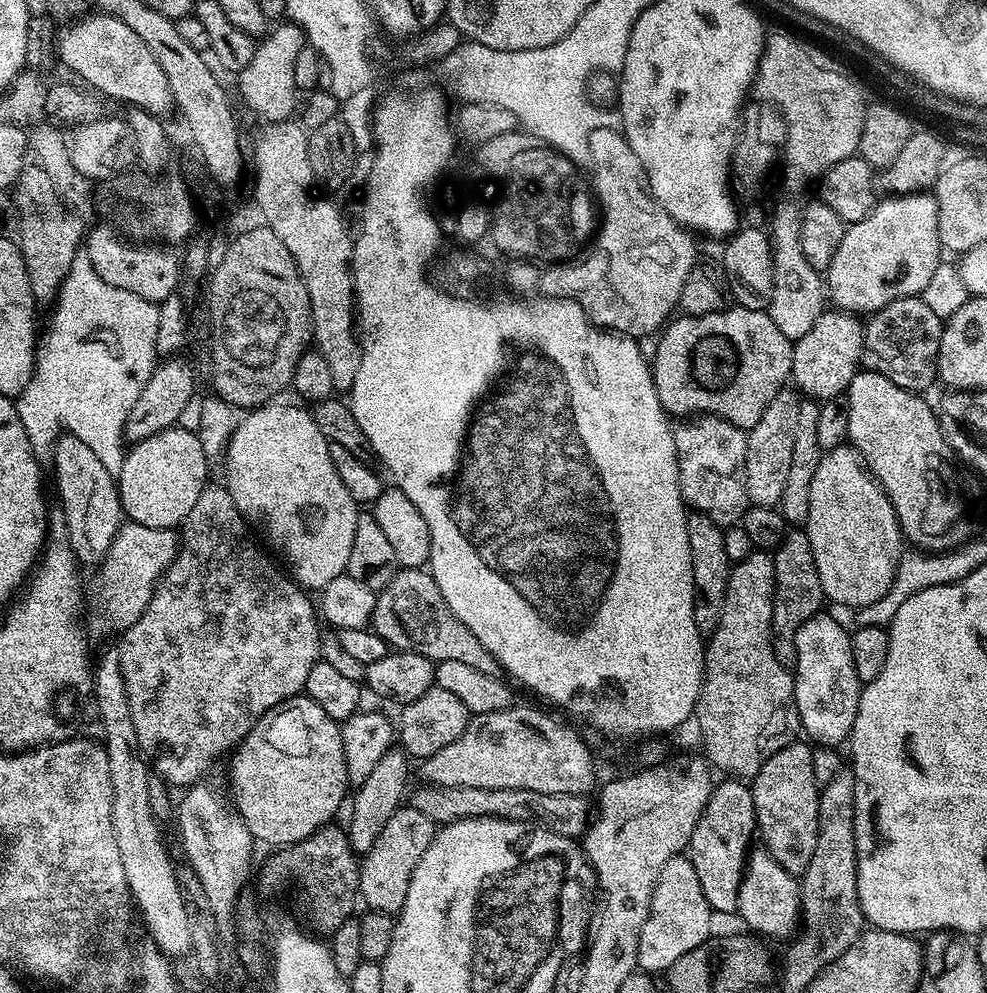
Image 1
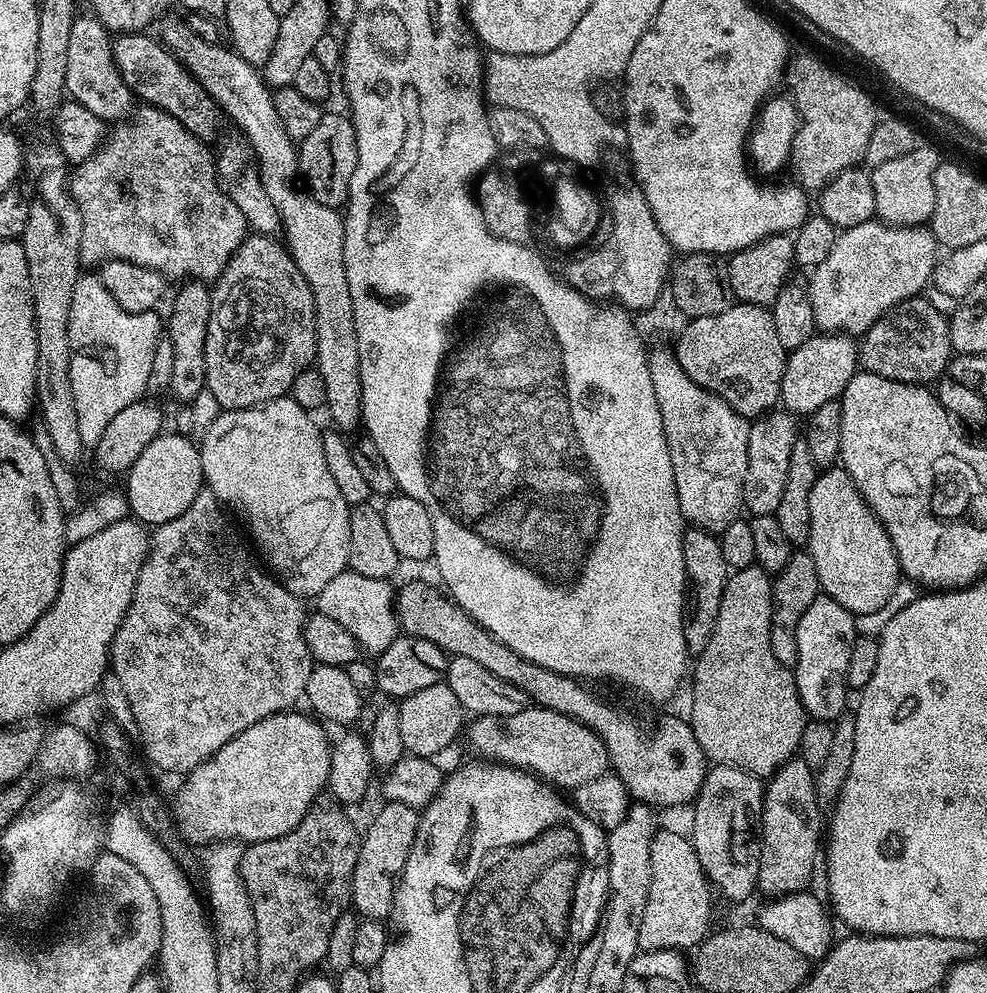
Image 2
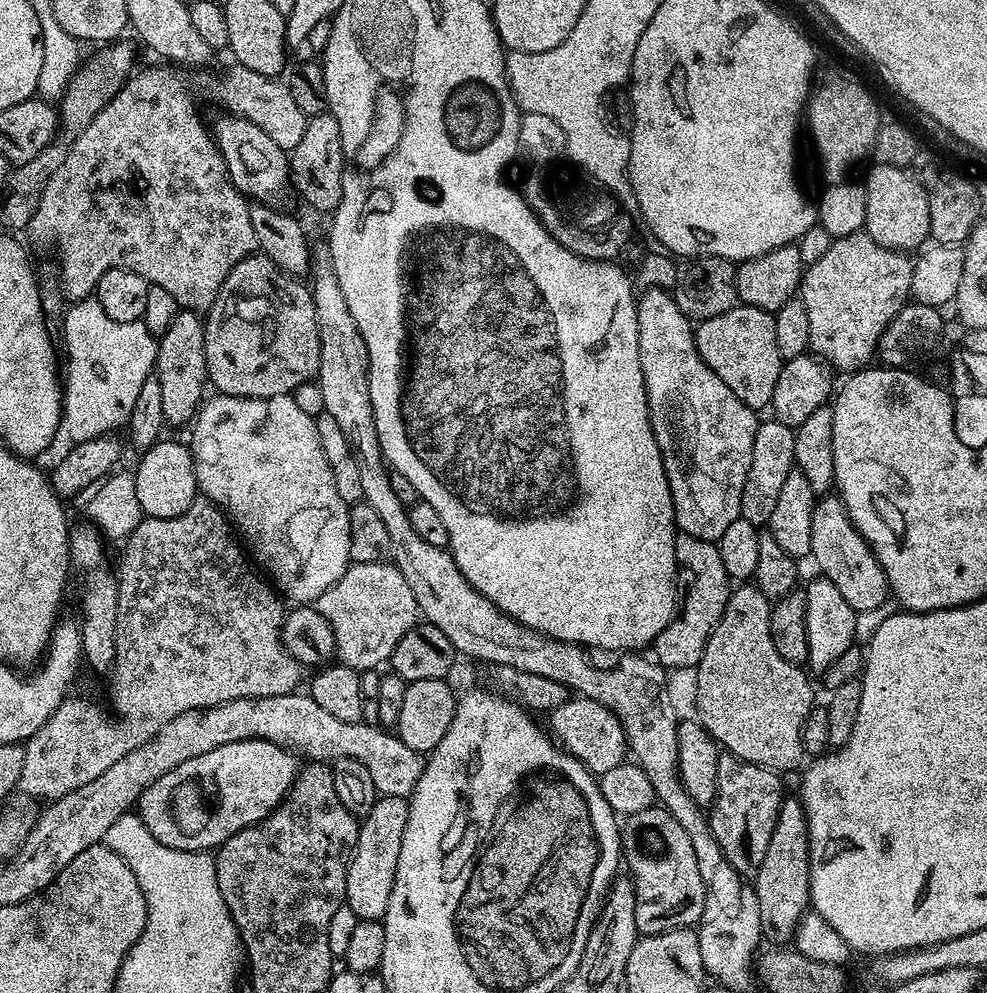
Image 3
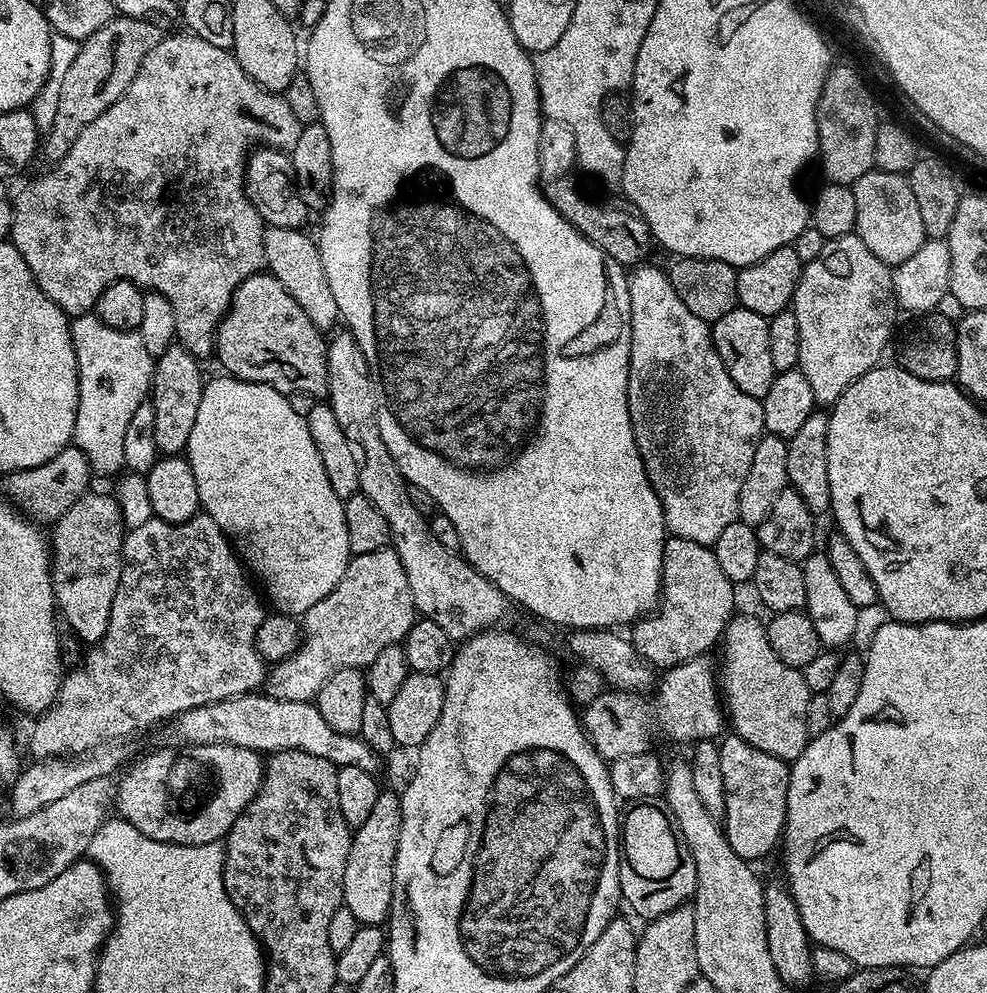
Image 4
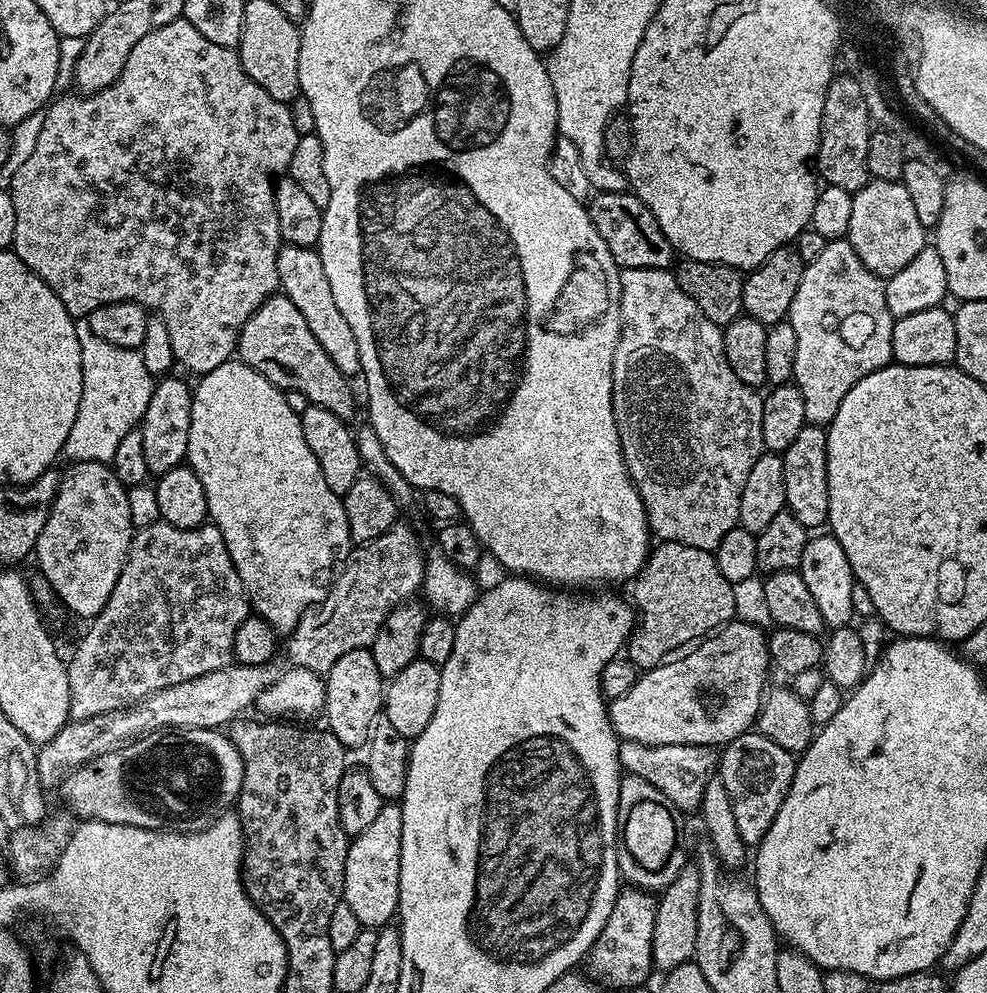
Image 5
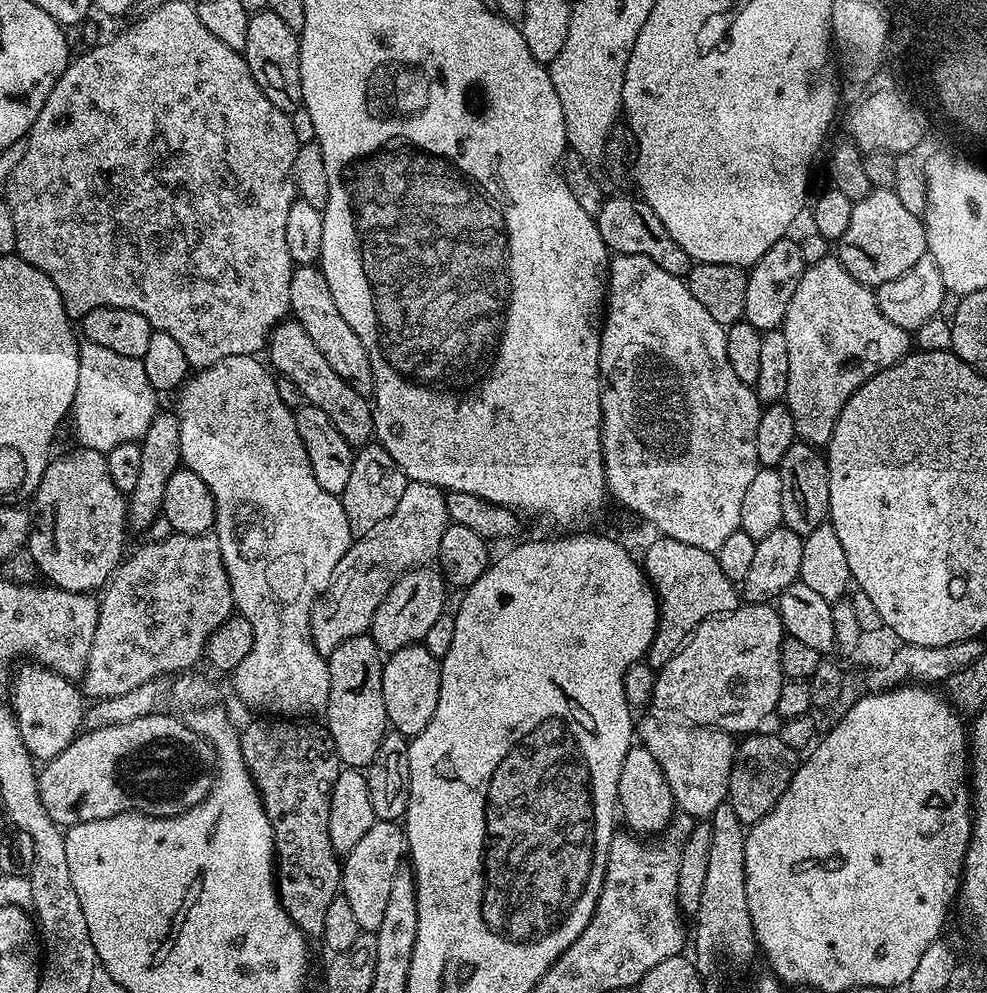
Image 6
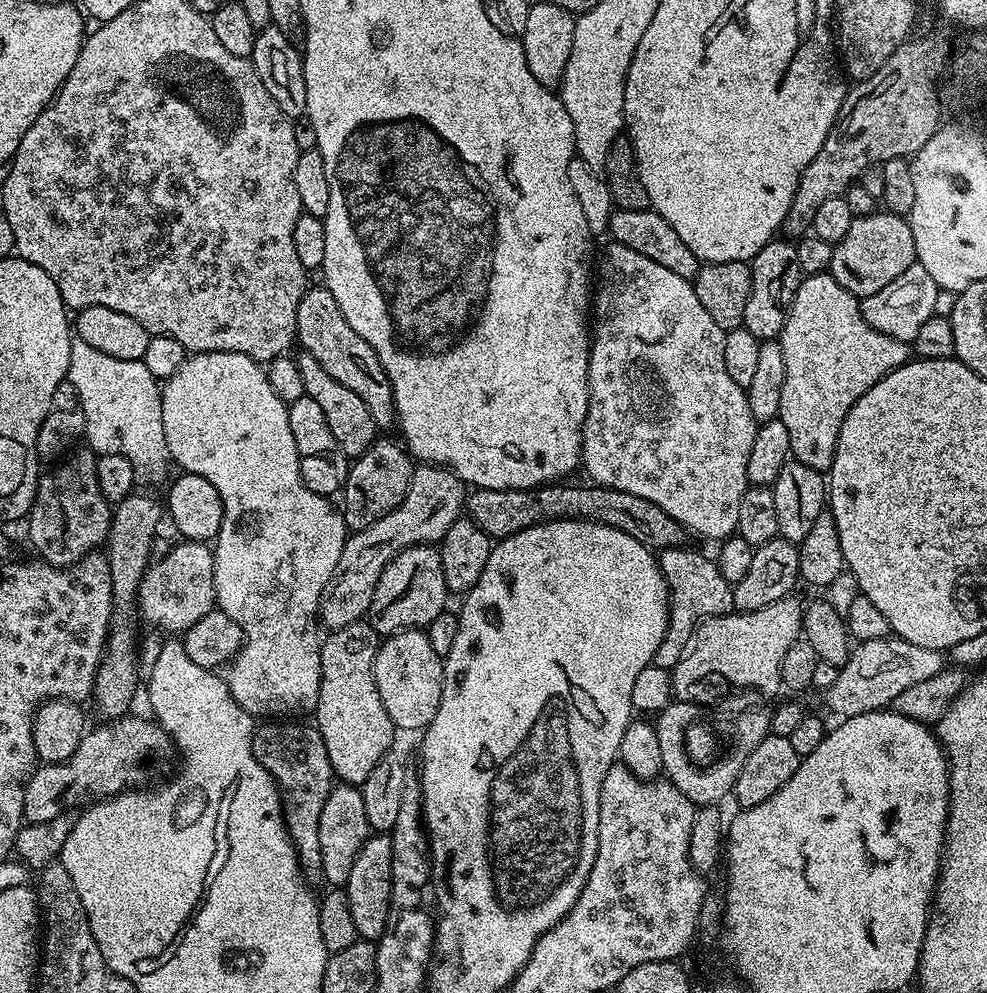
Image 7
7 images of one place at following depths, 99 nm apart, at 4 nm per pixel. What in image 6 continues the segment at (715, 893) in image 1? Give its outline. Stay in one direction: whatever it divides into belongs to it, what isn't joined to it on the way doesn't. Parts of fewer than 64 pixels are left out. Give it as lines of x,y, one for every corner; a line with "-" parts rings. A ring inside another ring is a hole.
764,730
748,734
739,741
736,757
730,770
727,803
734,806
734,814
742,818
745,826
751,826
770,814
782,798
786,786
790,786
790,778
794,778
798,767
798,754
786,742
782,742
779,734
767,736

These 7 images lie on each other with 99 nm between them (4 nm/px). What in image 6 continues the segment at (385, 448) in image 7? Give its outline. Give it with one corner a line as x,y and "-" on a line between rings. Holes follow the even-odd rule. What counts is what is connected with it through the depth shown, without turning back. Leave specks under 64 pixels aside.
369,442
352,457
350,479
346,481
346,490
339,496
346,510
346,522
350,522
350,534
353,538
373,532
390,514
394,514
394,506
402,498
402,490
406,490
409,479
404,471
390,458
390,454
378,442

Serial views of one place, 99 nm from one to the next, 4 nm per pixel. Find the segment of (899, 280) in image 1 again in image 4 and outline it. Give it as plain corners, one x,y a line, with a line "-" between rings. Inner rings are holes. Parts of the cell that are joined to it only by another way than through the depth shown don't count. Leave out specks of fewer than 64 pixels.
855,234
825,240
822,254
801,267
790,310
798,318
798,367
806,374
806,382
810,382
810,390
814,390
817,405
836,404
853,382
881,363
880,355
892,336
892,315
898,312
892,273
893,269
884,264
882,258
874,258
866,242

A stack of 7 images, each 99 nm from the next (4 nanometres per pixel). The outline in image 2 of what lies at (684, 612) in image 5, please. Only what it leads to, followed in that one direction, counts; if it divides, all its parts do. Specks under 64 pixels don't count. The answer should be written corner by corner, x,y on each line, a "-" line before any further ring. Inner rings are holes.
692,526
685,531
682,554
688,575
686,615
684,618
686,646
689,653
699,654
706,646
706,642
714,630
714,622
718,618
718,606
722,606
722,594
726,590
730,569
726,558
722,558
719,535
707,532
704,528

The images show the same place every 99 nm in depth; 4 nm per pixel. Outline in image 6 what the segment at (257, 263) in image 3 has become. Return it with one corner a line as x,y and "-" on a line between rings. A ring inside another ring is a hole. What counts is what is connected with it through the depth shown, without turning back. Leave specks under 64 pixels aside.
281,322
268,338
267,356
269,360
267,363
280,376
288,376
292,379
294,386
298,386
298,390
302,390
305,401
313,404
315,408
321,408
326,414
326,418
330,418
330,422
334,422
338,434
342,434
342,438
346,438
348,444
363,446
373,439
374,418
369,397
358,394
358,390
354,390
354,386
346,386
346,382
342,382
342,378
338,378
338,374
334,374
334,369
330,367
330,362
326,362
322,350
318,350
318,346
314,346
310,334
306,334
306,330
302,330
300,324

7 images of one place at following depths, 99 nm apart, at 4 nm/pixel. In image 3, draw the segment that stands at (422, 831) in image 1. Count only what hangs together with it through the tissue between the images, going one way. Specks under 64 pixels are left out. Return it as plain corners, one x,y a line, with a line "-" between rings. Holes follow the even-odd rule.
380,796
360,821
360,833
356,849
346,874
345,901
354,910
357,920
383,921
386,906
390,906
390,894
394,886
394,874
398,870
398,853
402,851
402,834
406,834
408,800
403,796

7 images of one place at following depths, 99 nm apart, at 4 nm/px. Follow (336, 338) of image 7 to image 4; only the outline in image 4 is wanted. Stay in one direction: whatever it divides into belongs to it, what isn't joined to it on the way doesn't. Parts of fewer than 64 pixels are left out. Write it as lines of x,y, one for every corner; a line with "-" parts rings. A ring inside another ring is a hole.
269,228
264,229
264,263
267,271
284,289
302,306
306,318
314,322
321,330
332,330
340,320
338,301
330,291
330,282
326,282
326,270
322,270
322,254
320,245
315,239
307,236
307,231
299,228

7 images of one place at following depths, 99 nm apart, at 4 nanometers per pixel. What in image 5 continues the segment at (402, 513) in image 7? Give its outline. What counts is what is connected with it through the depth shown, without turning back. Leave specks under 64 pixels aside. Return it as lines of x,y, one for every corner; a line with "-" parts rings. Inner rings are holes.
397,522
386,534
374,538
369,544
353,547
351,554
339,569
338,575
328,597
314,608
307,608
298,622
298,626
287,637
288,656
297,668
308,668
317,674
326,674
342,654
350,654
350,650
359,648
371,649
378,630
384,628
386,618
398,605
411,601
412,596
421,591
424,583
425,549
420,549
420,540
416,532
408,524

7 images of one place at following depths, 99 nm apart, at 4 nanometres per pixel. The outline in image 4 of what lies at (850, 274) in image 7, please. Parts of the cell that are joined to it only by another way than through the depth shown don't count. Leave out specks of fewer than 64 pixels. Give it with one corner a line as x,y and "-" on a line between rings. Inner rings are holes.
873,170
862,174
851,184
854,202
858,202
858,218
855,235
866,242
870,254
874,258
882,258
882,262
895,266
906,262
906,258
918,251
926,239
922,226
922,214
918,210
918,201
914,198
914,190
910,190
907,175
898,172
881,172

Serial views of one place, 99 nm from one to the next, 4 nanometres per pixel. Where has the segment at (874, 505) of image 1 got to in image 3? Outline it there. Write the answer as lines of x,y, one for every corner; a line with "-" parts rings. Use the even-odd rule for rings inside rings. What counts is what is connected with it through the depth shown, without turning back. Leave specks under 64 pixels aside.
821,495
812,507
810,542
811,559
816,560
817,566
820,567
819,575
834,582
834,587
842,593
842,598
846,598
848,605
857,613
880,608
884,601
889,599
886,574
862,534
848,517
846,506
840,501
839,495

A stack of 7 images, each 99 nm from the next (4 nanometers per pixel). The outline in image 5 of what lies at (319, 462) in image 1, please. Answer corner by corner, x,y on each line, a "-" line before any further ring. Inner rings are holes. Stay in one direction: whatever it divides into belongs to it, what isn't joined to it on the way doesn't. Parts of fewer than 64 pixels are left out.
233,358
199,377
191,391
187,467
198,474
198,482
206,490
208,515
211,523
222,530
226,550
230,550
234,570
242,578
251,611
269,624
273,632
291,634
304,611
328,597
338,569
354,547
344,501
326,486
322,466
318,466
318,458
306,446
300,413
290,410
284,392
258,374
258,370

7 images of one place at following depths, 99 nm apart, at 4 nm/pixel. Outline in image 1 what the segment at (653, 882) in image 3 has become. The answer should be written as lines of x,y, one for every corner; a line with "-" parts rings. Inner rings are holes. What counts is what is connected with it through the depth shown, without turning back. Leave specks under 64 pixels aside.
687,855
672,856
670,862
662,866
662,874
658,874
658,882
654,886
646,926
642,926
642,938
638,938
637,969
645,974
667,973
668,968
674,966
678,958
682,958
682,954
690,954
694,946
702,946
702,942
713,935
712,919
712,907
706,902
706,894
702,894
702,886
698,883
698,874
694,874
694,866
689,862

